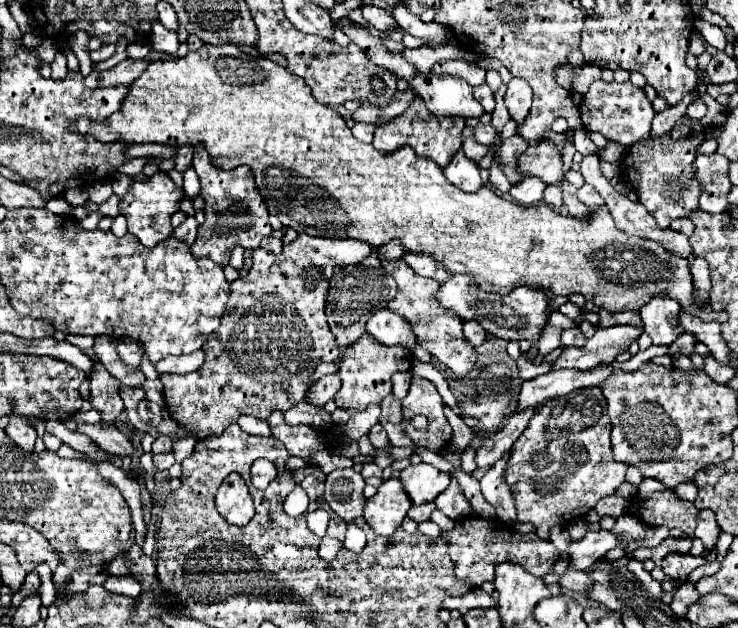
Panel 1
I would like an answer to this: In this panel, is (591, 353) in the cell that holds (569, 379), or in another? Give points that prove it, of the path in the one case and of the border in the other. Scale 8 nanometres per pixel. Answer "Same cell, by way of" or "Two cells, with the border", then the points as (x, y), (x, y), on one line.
Two cells, with the border (550, 371), (558, 371), (565, 369), (589, 370), (593, 367), (596, 367), (599, 363), (612, 362)

